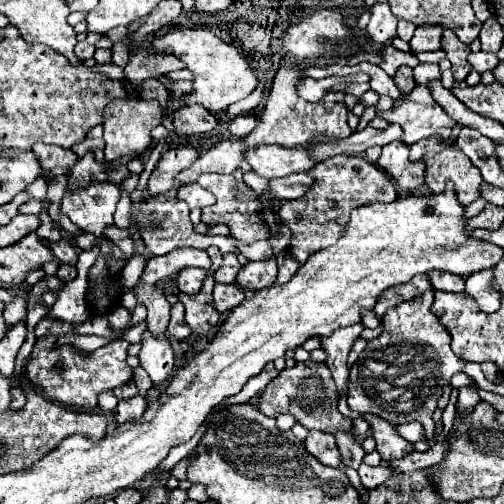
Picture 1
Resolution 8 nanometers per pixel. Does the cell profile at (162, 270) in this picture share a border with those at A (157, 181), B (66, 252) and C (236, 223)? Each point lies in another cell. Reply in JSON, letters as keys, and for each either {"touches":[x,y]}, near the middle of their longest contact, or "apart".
{"A":"apart","B":"apart","C":"apart"}

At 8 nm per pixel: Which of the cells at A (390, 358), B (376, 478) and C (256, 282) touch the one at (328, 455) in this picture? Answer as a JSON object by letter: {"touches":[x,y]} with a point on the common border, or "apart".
{"A":"apart","B":"apart","C":"apart"}

